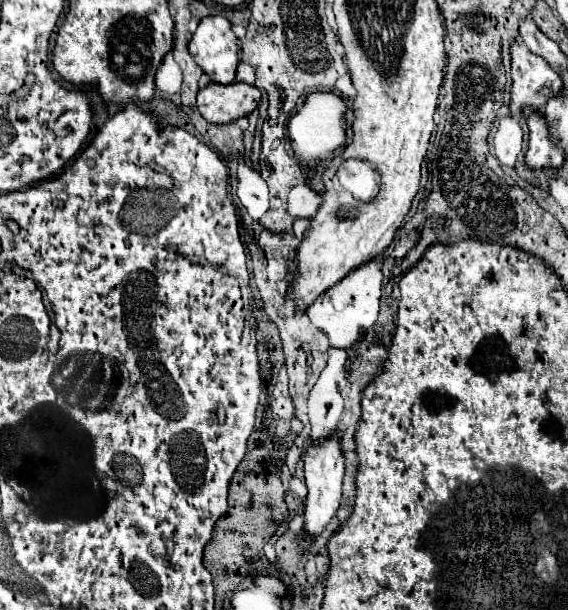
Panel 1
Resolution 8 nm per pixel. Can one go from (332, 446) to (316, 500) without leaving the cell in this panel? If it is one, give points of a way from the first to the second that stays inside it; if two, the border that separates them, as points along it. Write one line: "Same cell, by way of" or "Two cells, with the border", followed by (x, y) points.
Same cell, by way of (320, 480), (314, 491)

